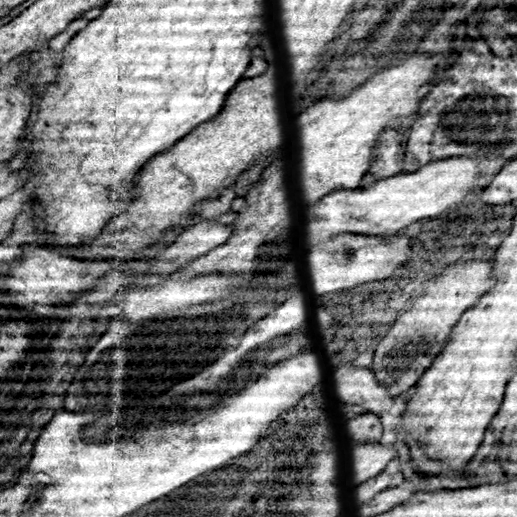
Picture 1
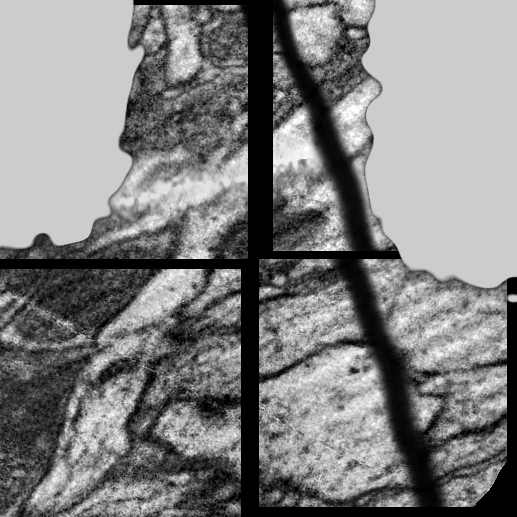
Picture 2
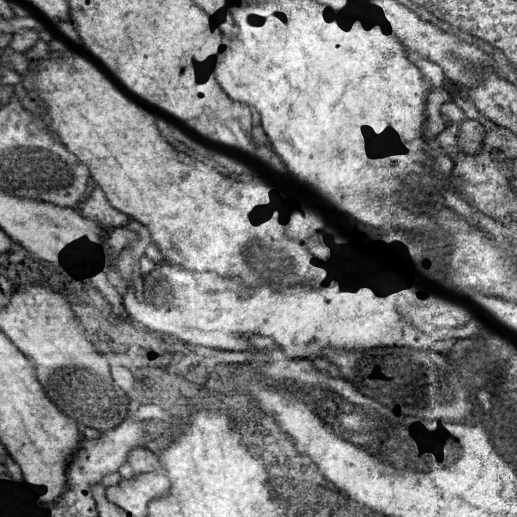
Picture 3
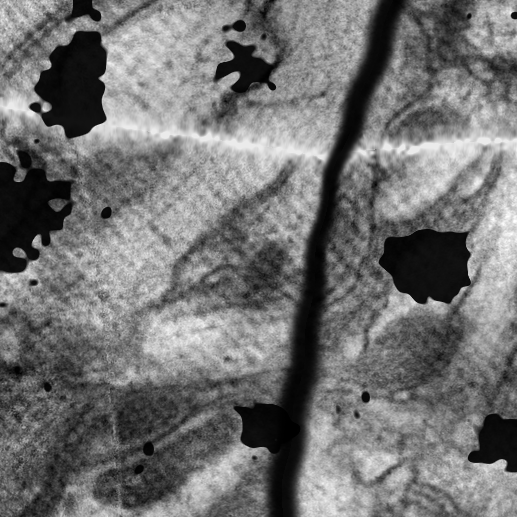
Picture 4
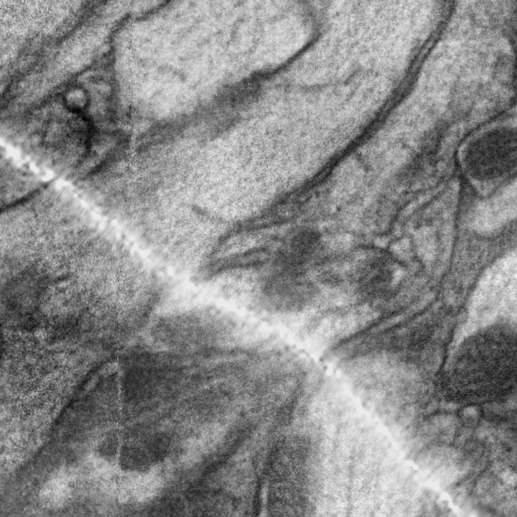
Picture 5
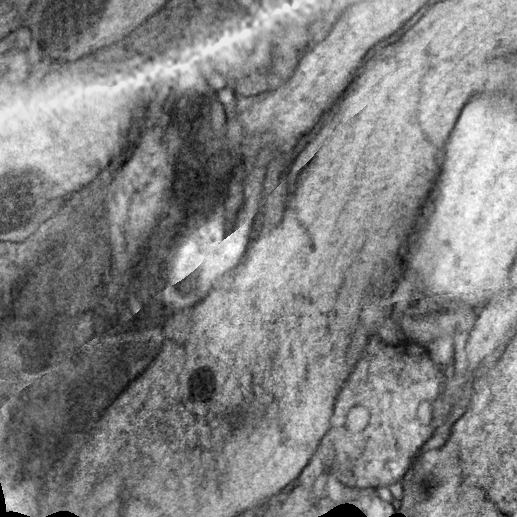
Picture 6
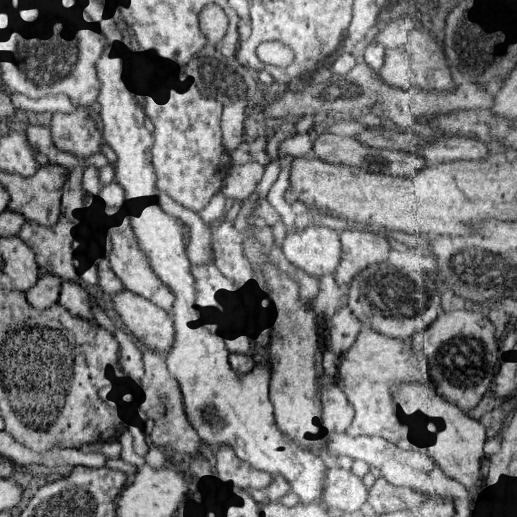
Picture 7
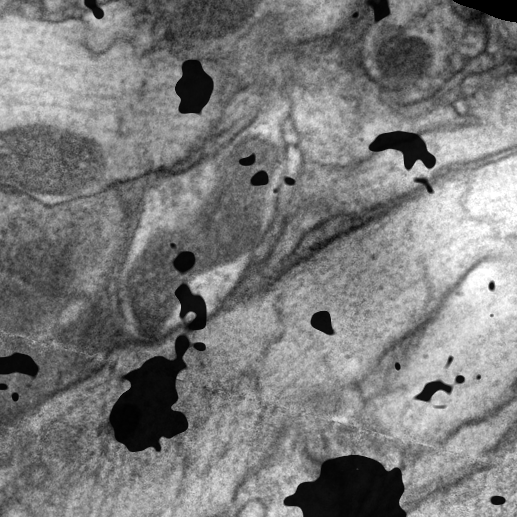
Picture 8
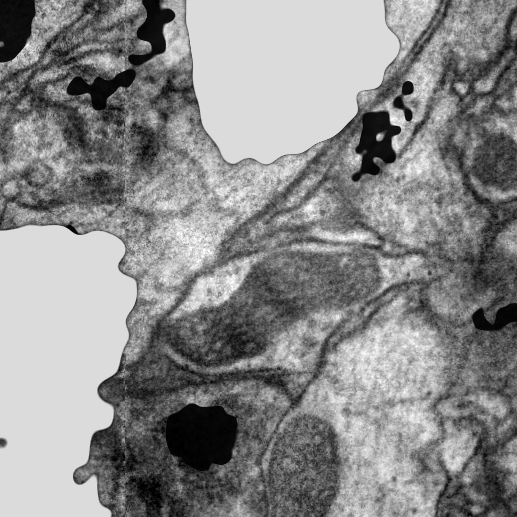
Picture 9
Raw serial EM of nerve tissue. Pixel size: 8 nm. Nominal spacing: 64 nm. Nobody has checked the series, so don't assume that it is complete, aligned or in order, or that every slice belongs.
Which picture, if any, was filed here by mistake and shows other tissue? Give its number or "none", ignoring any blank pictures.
7

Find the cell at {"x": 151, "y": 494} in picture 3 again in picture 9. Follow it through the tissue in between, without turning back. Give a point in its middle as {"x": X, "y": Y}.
{"x": 463, "y": 437}

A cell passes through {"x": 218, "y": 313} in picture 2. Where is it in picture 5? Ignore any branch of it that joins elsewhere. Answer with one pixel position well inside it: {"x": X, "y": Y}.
{"x": 242, "y": 243}

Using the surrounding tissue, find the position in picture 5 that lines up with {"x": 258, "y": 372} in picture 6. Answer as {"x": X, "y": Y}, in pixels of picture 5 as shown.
{"x": 67, "y": 270}

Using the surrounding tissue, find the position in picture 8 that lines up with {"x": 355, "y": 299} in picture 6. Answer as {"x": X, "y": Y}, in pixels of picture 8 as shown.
{"x": 297, "y": 403}

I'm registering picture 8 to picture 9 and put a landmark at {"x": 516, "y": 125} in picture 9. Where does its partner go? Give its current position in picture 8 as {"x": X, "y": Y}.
{"x": 440, "y": 44}

